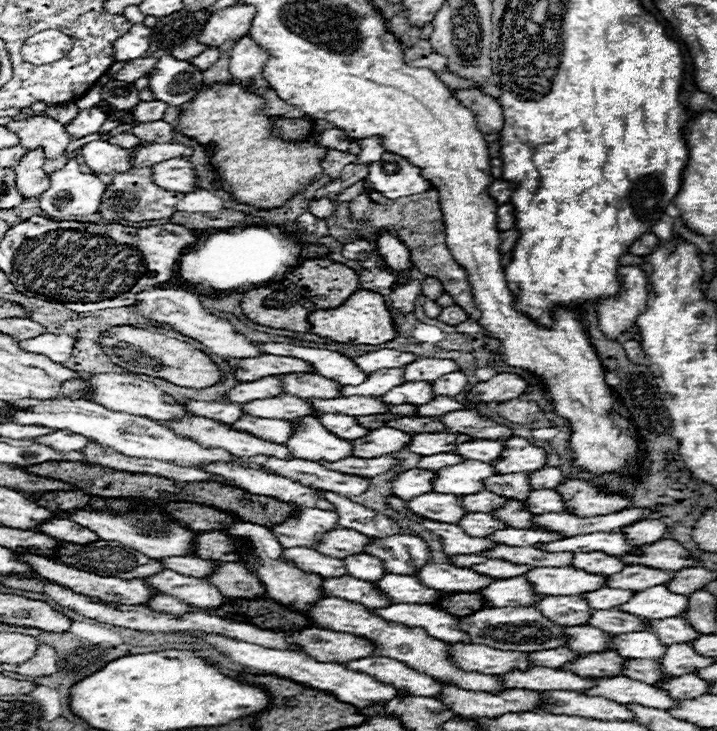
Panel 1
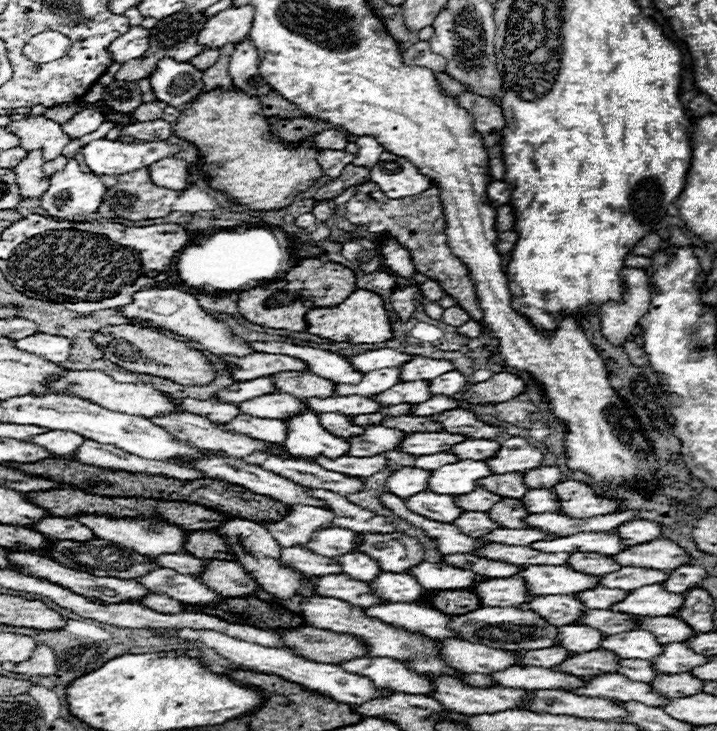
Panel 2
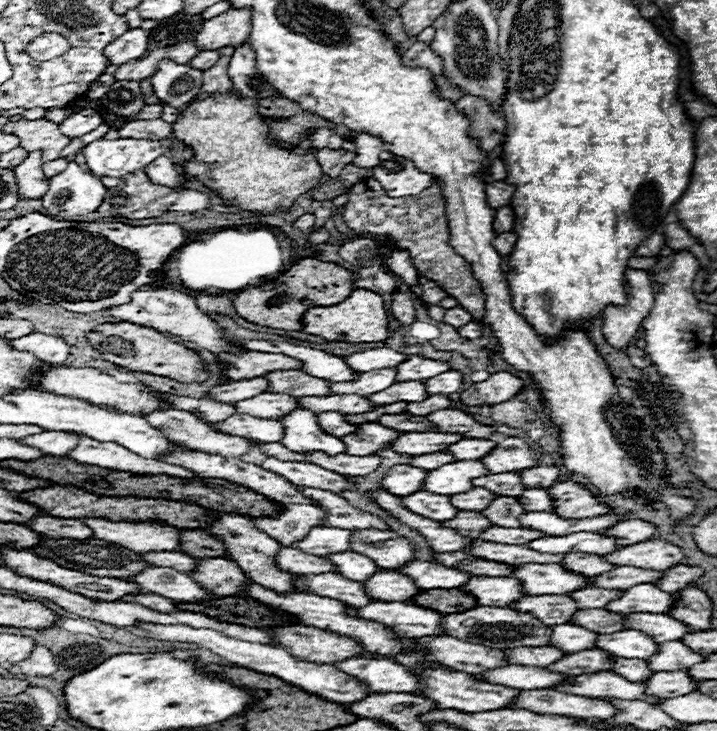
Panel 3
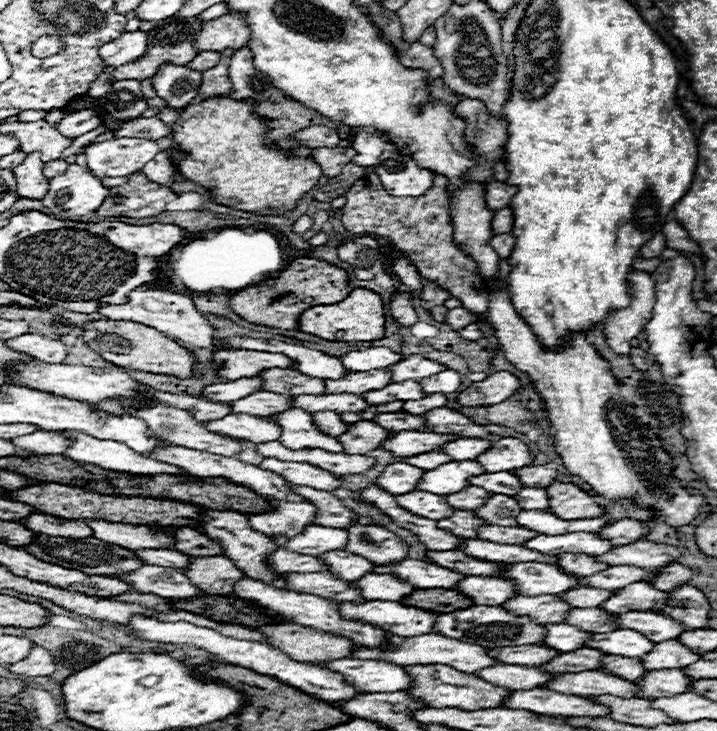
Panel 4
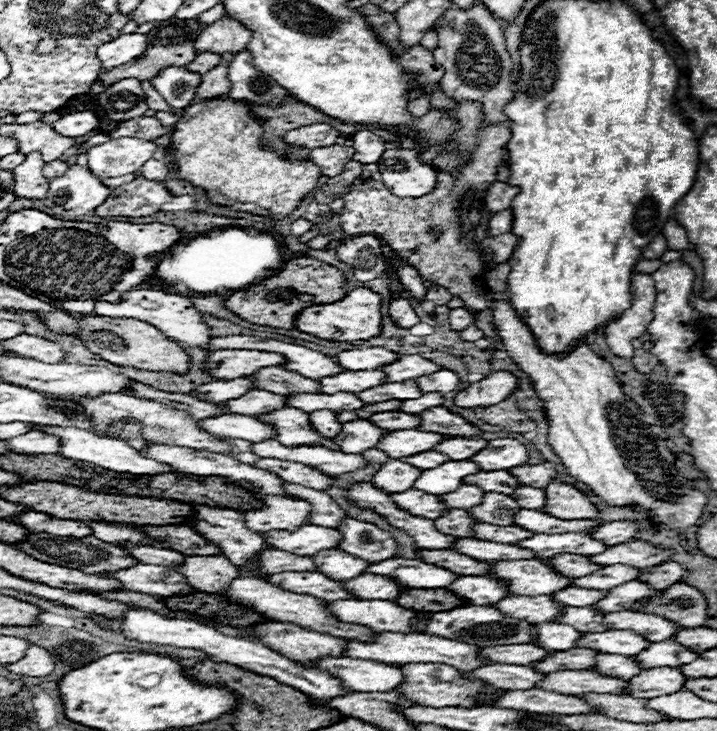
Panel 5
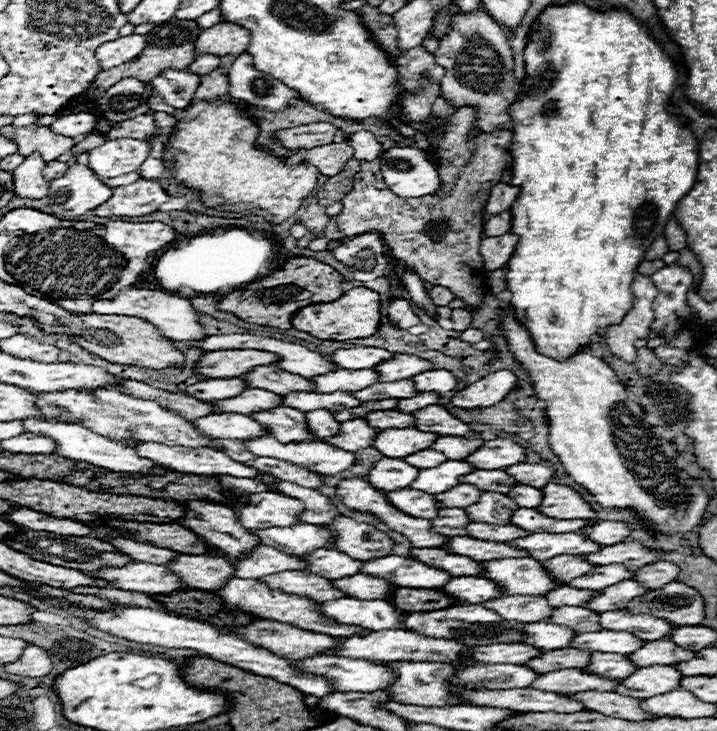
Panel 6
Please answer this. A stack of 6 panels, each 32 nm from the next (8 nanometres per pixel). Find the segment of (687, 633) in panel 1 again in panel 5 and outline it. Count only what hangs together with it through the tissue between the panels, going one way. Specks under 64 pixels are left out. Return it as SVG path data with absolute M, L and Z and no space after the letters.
M616 612L608 614L604 620L614 630L634 630L636 634L648 638L650 642L662 642L668 638L674 638L682 626L676 626L676 622L656 616L656 614L644 614L644 612Z

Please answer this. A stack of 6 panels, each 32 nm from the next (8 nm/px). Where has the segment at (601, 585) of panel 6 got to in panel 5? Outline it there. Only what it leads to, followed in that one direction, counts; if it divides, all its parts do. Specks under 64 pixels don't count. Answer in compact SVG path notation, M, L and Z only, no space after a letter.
M614 564L614 566L604 566L596 574L576 578L574 586L578 586L578 588L592 588L592 590L610 590L610 588L622 586L626 582L638 580L638 576L640 576L638 568L624 566L624 564Z

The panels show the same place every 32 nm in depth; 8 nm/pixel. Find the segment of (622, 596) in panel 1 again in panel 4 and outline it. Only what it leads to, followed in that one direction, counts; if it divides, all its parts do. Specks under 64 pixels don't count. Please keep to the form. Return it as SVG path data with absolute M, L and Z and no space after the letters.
M580 588L580 590L568 590L568 594L560 594L562 598L568 598L574 608L600 608L602 602L606 602L614 592L608 590L596 590L596 588Z

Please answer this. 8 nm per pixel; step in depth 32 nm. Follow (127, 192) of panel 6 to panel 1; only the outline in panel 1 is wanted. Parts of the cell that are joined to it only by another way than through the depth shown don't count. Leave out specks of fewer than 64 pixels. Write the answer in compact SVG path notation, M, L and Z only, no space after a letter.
M130 168L126 172L112 172L112 184L106 186L104 198L100 204L100 216L104 220L130 220L130 222L146 222L170 218L176 212L176 204L184 198L184 194L164 190L154 184L154 170L148 168Z

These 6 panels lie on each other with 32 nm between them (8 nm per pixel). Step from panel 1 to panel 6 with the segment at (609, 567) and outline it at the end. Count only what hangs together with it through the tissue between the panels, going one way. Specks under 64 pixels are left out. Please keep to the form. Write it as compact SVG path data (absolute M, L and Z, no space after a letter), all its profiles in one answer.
M564 554L560 558L550 558L548 562L542 562L542 564L552 576L560 578L562 582L570 582L572 578L588 574L594 568L588 560L584 560L582 556L574 556L574 554Z

